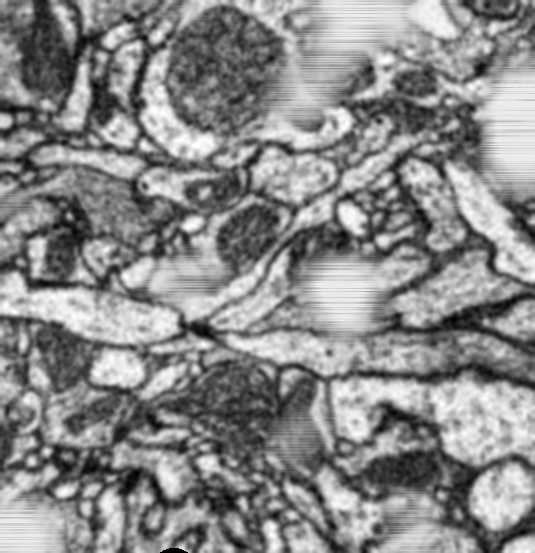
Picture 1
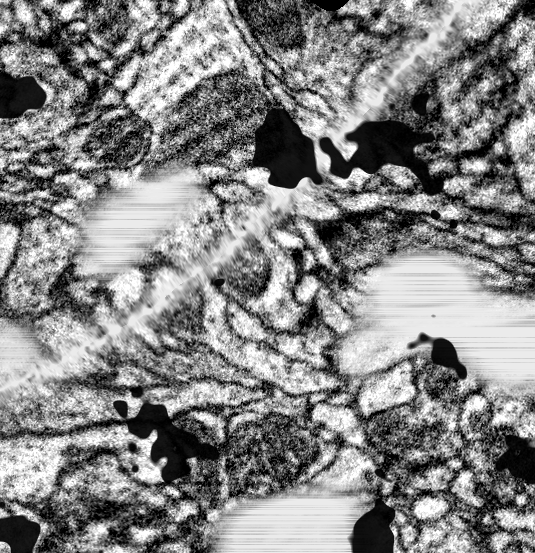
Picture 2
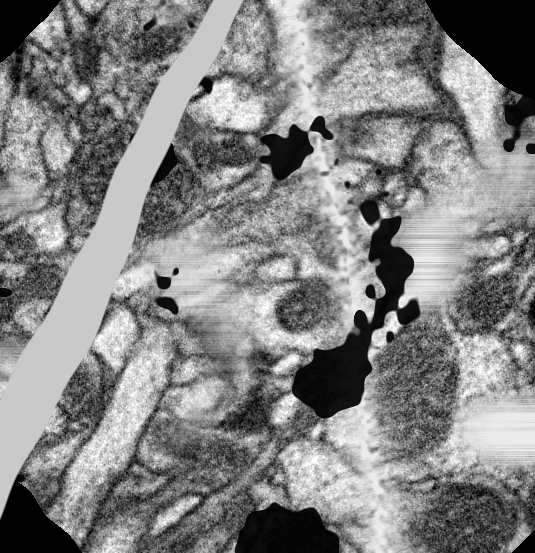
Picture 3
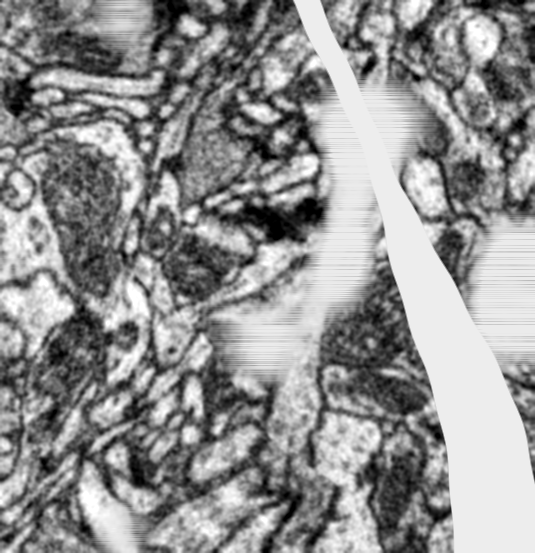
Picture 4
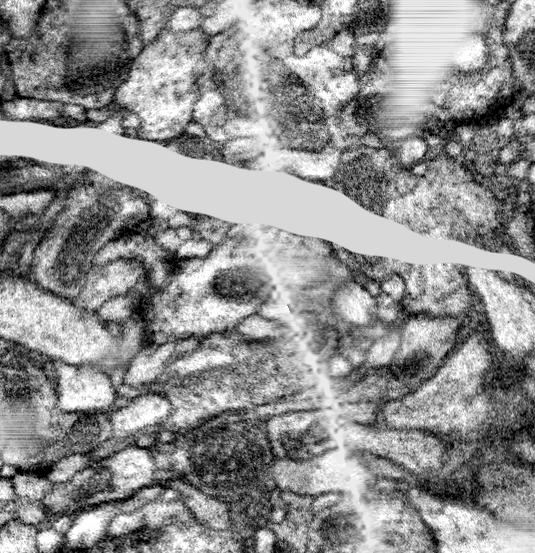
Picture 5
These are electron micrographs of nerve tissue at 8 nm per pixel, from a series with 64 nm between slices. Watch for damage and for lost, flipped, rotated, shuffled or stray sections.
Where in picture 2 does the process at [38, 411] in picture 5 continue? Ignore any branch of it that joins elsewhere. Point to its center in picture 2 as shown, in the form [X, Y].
[425, 431]

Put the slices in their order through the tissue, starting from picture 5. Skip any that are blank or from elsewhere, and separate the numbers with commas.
5, 3, 2, 1, 4

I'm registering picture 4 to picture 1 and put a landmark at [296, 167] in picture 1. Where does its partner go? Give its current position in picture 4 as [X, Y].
[165, 319]

